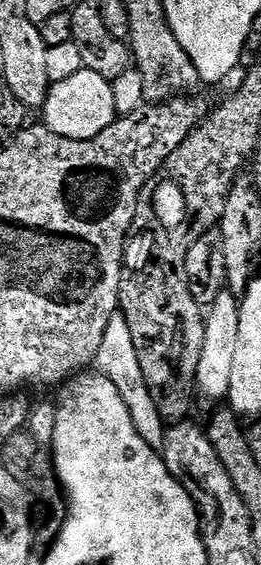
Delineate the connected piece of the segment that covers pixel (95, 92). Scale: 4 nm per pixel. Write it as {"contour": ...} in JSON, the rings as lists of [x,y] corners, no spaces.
{"contour":[[[85,68],[74,72],[74,76],[66,80],[51,83],[42,107],[42,114],[44,114],[43,125],[58,136],[70,140],[90,140],[106,128],[110,128],[110,124],[116,121],[118,117],[116,91],[109,79]]]}

